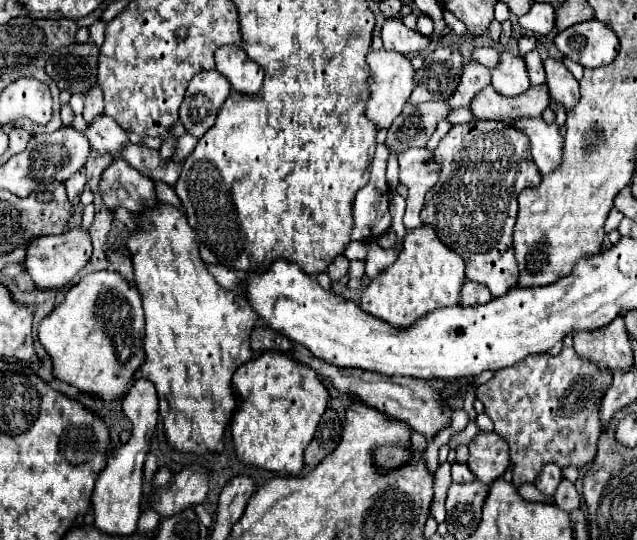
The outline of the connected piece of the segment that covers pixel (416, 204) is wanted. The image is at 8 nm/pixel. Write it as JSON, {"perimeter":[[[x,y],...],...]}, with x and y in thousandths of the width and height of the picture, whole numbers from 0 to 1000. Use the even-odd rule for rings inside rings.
{"perimeter":[[[641,276],[625,287],[625,302],[628,339],[641,346],[634,417],[656,420],[662,417],[659,387],[666,376],[666,361],[688,339],[694,309],[684,302],[681,283],[672,276]]]}

